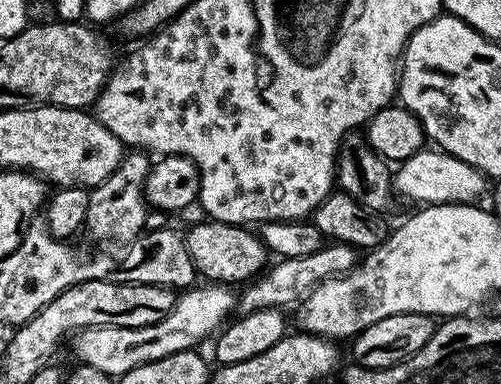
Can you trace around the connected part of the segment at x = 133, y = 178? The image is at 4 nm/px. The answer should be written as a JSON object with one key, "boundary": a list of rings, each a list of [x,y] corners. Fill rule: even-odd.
{"boundary":[[[144,151],[125,152],[117,170],[100,186],[89,192],[89,207],[86,209],[83,228],[94,240],[104,241],[100,243],[127,243],[141,236],[145,228],[144,220],[149,213],[146,208],[144,186],[153,162],[148,161],[148,157],[149,154]]]}

